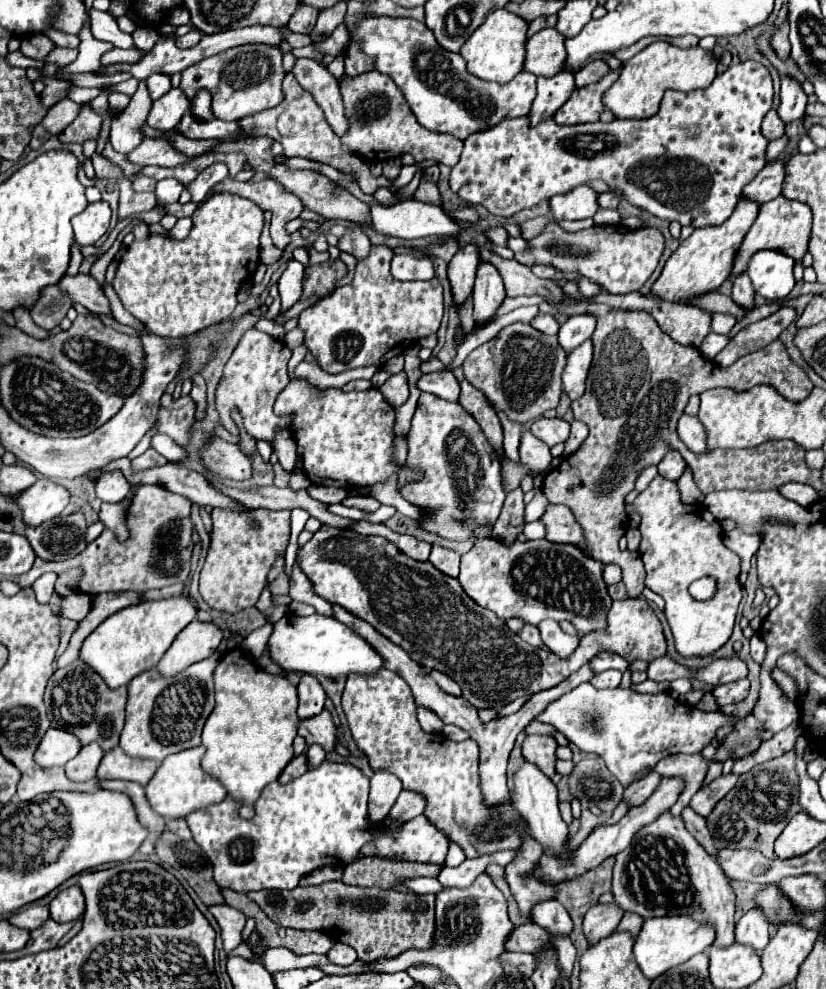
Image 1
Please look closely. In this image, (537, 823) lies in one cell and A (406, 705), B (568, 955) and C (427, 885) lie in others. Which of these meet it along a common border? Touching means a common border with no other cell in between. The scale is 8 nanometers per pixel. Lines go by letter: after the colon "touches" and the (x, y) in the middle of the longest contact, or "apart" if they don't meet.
A: touches (520, 814)
B: apart
C: apart

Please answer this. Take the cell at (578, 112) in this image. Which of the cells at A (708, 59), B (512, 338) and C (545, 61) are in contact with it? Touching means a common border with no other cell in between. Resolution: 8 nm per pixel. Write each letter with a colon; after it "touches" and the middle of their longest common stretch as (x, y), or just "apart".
A: touches (608, 88)
B: apart
C: apart

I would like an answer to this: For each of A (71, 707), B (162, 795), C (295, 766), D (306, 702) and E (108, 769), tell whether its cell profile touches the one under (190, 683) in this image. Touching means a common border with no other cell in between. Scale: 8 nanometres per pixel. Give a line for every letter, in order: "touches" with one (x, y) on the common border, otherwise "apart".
A: touches (125, 715)
B: touches (180, 750)
C: apart
D: apart
E: touches (137, 757)

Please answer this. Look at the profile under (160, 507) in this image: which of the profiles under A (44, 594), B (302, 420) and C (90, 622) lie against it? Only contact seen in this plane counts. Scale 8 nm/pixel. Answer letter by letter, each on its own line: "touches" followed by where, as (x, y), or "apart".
A: touches (43, 574)
B: apart
C: touches (116, 591)

